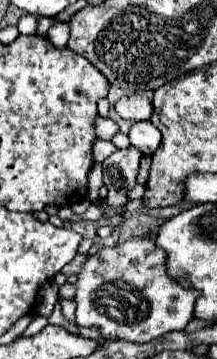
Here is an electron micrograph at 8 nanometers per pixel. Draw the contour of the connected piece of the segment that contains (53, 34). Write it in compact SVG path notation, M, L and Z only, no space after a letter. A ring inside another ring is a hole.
M54 19L52 27L50 27L50 31L48 31L48 39L50 39L56 47L64 49L66 43L68 43L68 35L70 35L70 33L68 33L68 23Z

